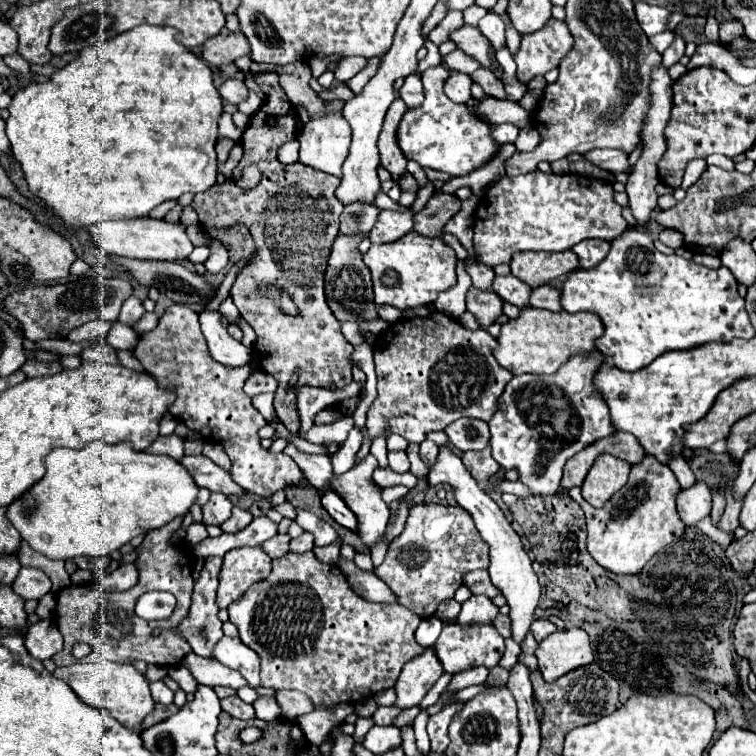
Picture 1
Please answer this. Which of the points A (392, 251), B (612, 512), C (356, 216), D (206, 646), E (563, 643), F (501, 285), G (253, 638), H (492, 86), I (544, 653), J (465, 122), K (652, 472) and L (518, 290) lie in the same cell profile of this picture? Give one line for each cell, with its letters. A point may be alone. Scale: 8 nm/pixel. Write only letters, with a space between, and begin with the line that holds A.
A
B K
C
D
E I
F L
G
H
J

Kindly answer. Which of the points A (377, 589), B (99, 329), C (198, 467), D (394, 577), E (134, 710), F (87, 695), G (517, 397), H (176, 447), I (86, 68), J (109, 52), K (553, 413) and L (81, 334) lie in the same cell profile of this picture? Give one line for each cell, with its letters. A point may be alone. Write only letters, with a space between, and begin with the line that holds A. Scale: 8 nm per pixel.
A
B L
C
D
E F
G K
H
I J

